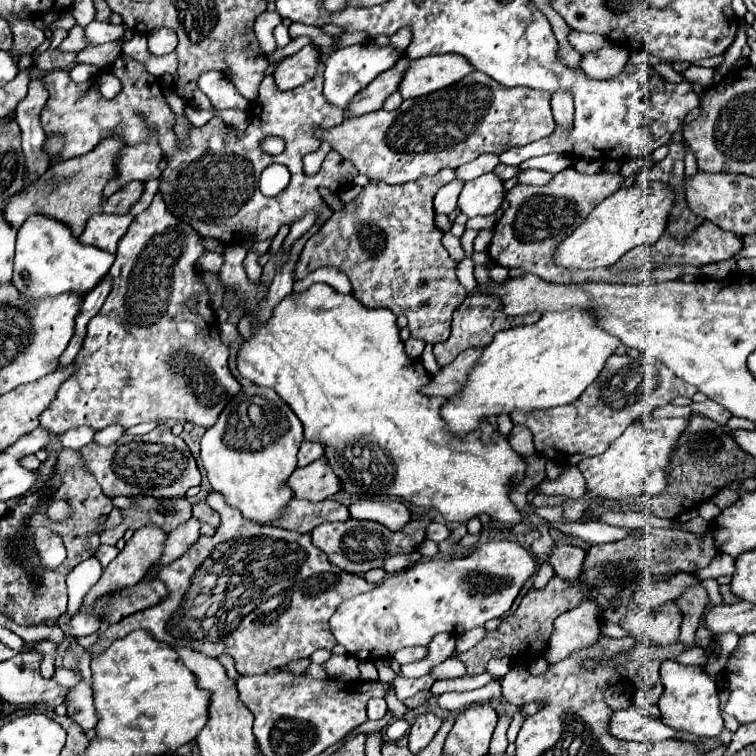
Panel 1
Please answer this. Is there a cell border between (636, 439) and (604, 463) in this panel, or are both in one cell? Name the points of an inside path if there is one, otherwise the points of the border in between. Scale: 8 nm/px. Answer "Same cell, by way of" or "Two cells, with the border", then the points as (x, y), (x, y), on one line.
Same cell, by way of (620, 460)

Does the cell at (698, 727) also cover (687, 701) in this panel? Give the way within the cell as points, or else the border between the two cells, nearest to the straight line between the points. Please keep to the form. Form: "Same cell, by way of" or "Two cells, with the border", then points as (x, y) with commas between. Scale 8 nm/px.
Same cell, by way of (695, 709)

